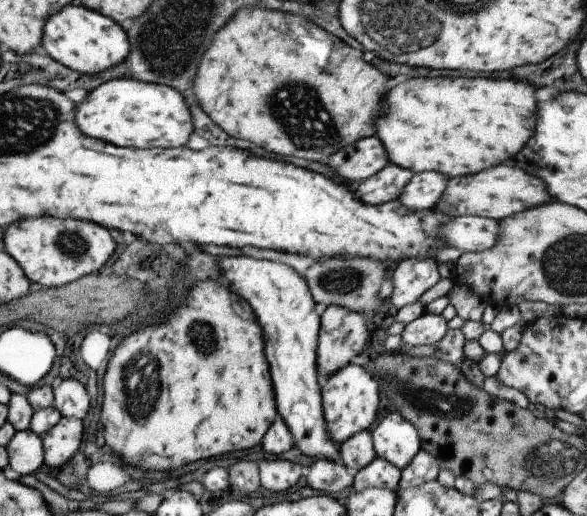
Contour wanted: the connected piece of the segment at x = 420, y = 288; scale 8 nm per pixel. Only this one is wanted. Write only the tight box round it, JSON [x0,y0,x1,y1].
[390,258,439,310]

